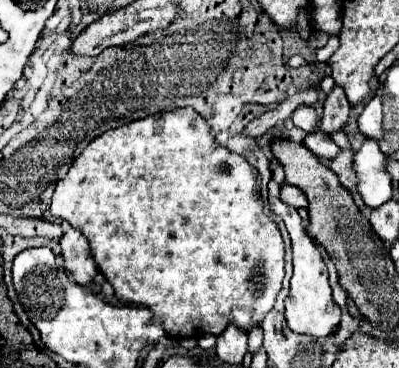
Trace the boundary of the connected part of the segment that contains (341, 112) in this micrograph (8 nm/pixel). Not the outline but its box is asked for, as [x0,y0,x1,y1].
[321,85,351,135]

